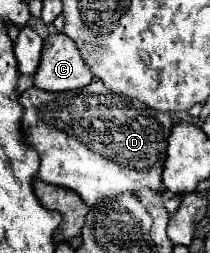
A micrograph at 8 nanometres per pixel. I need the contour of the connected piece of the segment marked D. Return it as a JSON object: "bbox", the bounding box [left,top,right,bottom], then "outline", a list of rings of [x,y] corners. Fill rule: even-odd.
{"bbox":[20,80,172,206],"outline":[[[100,80],[70,92],[46,92],[40,88],[28,88],[24,94],[20,94],[20,102],[24,106],[22,126],[28,132],[28,142],[36,146],[40,154],[38,176],[44,182],[68,186],[70,190],[78,192],[88,206],[96,206],[106,198],[114,200],[124,192],[138,194],[138,190],[144,186],[154,192],[164,188],[162,170],[166,160],[166,140],[172,128],[172,114],[152,110],[140,100],[116,94]]]}

